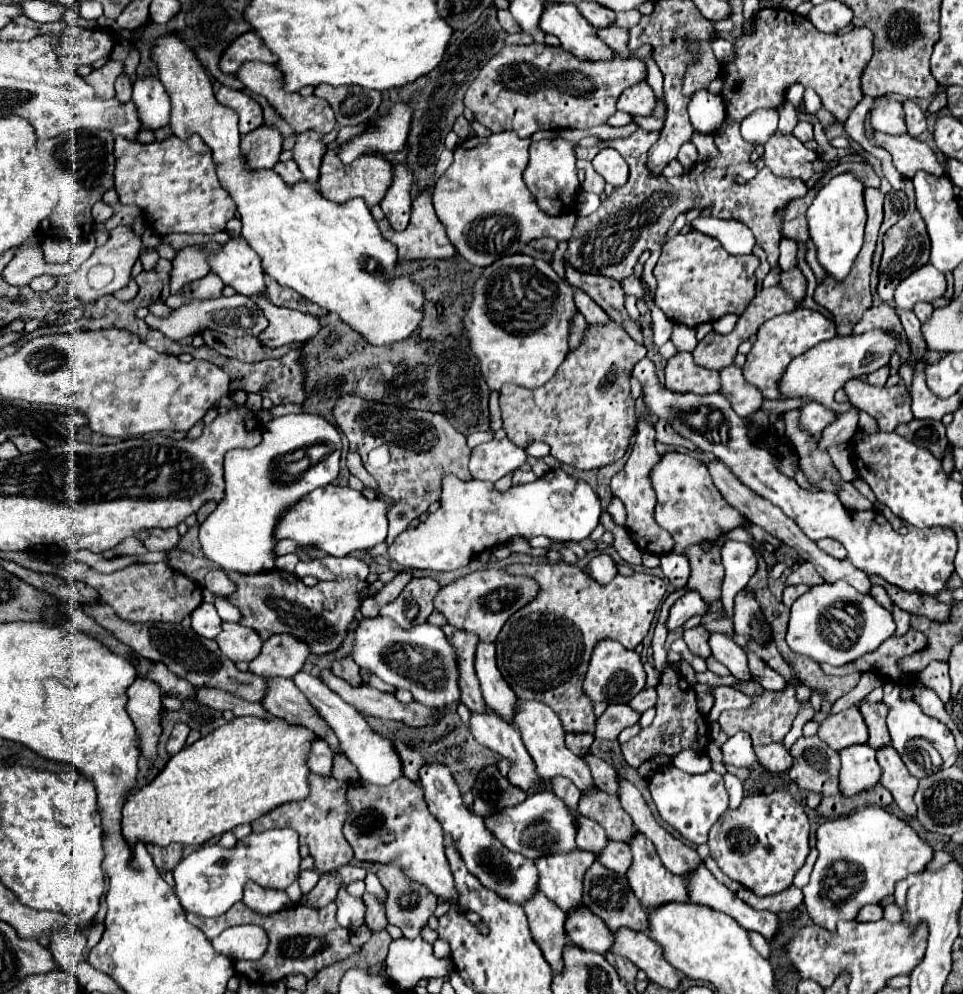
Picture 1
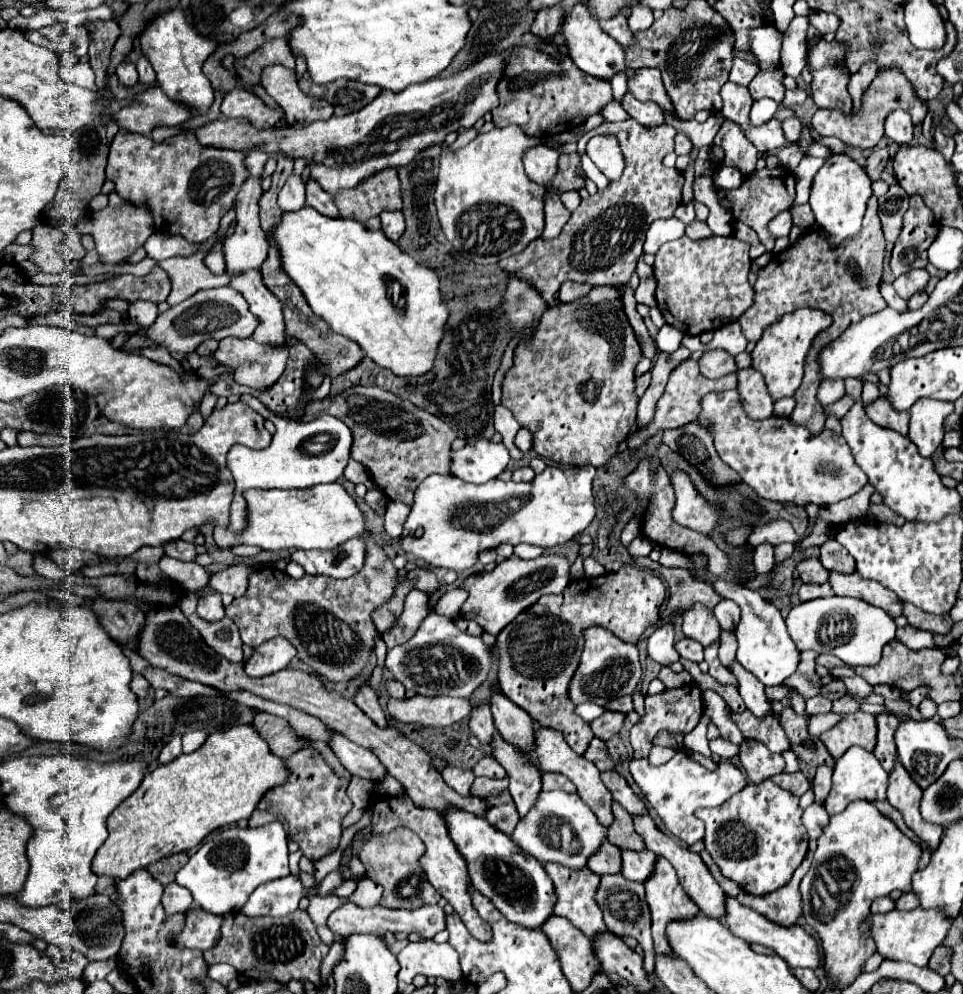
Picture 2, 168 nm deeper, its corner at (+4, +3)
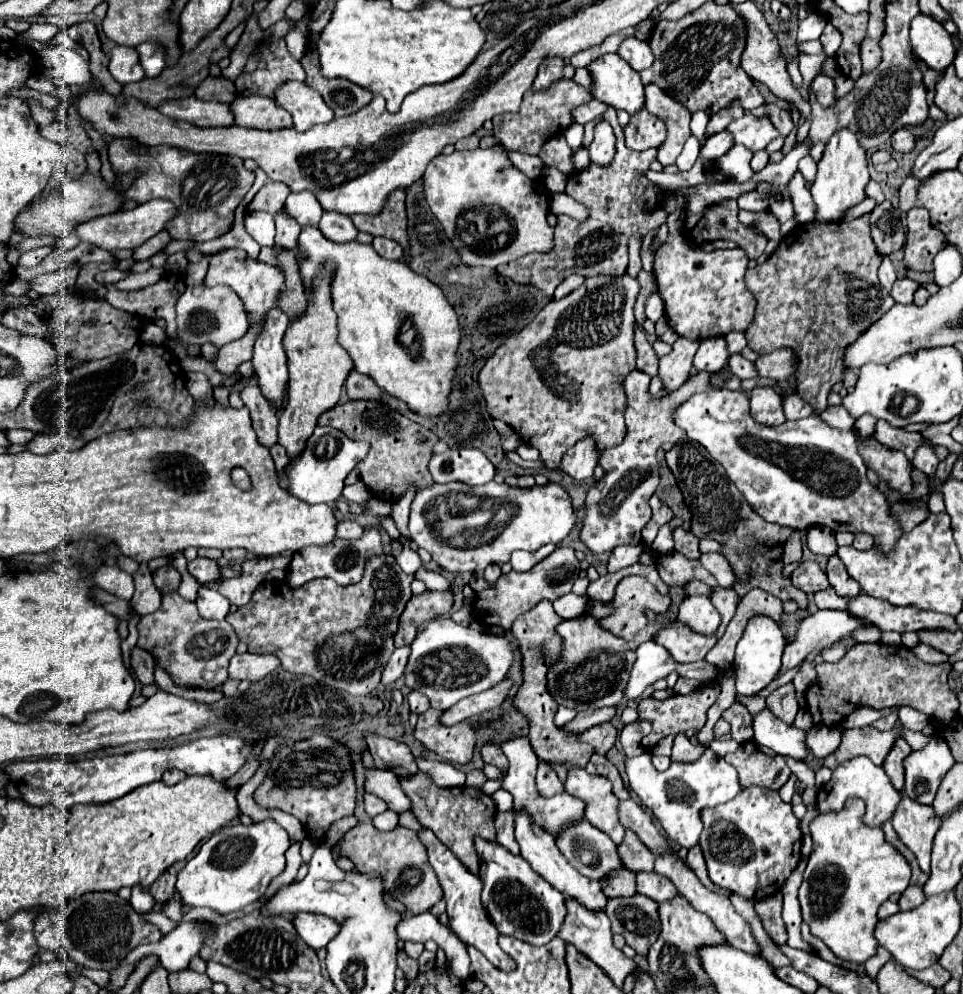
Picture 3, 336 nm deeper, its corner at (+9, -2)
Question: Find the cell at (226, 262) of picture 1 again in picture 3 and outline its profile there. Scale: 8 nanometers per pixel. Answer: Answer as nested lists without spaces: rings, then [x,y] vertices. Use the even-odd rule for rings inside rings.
[[[273,308],[267,316],[265,328],[259,334],[253,350],[253,368],[257,384],[269,404],[279,410],[283,392],[287,390],[287,356],[283,350],[283,334],[289,326],[289,316],[281,308]]]

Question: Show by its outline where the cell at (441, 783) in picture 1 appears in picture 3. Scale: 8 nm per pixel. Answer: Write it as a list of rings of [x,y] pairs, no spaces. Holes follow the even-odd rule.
[[[475,838],[475,848],[481,858],[479,878],[483,880],[483,906],[503,936],[513,936],[533,946],[551,942],[567,916],[565,896],[545,882],[521,856],[511,854],[497,842]]]

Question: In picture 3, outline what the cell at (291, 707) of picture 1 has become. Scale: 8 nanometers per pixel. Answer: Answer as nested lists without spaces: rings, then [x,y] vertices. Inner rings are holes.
[[[367,768],[367,782],[365,790],[383,798],[389,806],[389,810],[401,814],[411,810],[411,800],[403,792],[397,776],[391,770],[379,770],[379,768]]]

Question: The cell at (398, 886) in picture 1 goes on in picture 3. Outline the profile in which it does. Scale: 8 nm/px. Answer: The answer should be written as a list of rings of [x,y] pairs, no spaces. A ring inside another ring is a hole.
[[[361,822],[345,834],[339,856],[351,858],[357,872],[383,872],[385,890],[393,898],[403,902],[411,914],[427,912],[443,898],[435,870],[427,860],[427,850],[423,848],[423,842],[419,840],[417,832],[409,828],[397,826],[391,832],[381,832],[371,822]]]

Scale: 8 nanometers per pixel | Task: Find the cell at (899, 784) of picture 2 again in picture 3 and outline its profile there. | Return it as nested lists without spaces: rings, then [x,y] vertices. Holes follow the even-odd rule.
[[[903,794],[903,800],[893,816],[893,828],[899,834],[901,842],[917,856],[919,868],[929,874],[929,858],[933,848],[933,836],[939,830],[941,818],[935,818],[935,810],[931,806],[915,804]]]

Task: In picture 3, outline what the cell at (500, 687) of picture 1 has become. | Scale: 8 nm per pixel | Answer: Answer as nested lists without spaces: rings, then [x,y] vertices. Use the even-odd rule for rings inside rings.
[[[515,738],[515,740],[509,740],[509,742],[503,742],[501,744],[501,750],[505,752],[505,756],[509,758],[509,772],[507,772],[507,778],[498,783],[496,780],[487,780],[483,785],[482,790],[486,794],[493,794],[500,788],[505,788],[511,796],[513,796],[513,812],[519,814],[519,812],[525,812],[525,814],[531,814],[531,820],[535,824],[539,824],[539,828],[547,830],[551,836],[559,836],[559,830],[583,820],[583,800],[579,800],[577,796],[571,796],[571,794],[559,794],[559,796],[551,796],[551,798],[543,798],[537,788],[535,788],[535,770],[537,770],[537,756],[529,744],[527,738]]]

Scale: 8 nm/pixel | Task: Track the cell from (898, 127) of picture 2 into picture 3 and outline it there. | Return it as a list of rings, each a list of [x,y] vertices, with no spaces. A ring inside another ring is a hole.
[[[897,130],[891,136],[891,144],[893,144],[893,150],[905,154],[905,152],[911,152],[915,148],[915,136],[909,130]]]

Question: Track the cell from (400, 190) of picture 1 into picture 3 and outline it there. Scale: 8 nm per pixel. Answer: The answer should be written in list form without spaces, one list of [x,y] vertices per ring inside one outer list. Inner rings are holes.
[[[377,236],[377,238],[373,240],[373,248],[375,248],[375,252],[377,252],[379,256],[383,256],[383,258],[389,258],[389,260],[399,260],[399,258],[403,258],[403,248],[401,248],[395,240]]]

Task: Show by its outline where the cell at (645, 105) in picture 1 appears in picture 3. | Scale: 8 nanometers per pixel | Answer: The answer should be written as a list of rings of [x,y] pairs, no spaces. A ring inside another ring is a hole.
[[[641,110],[637,116],[633,116],[633,122],[625,128],[625,140],[631,150],[659,148],[665,142],[665,138],[665,124],[647,110]]]

